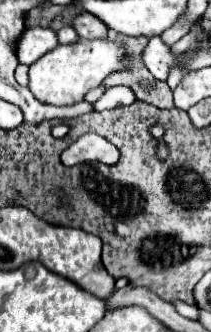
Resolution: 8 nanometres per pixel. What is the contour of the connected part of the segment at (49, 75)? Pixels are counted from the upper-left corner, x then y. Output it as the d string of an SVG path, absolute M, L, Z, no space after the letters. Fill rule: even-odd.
M107 39L107 55L43 55L29 67L29 89L43 103L73 105L83 101L89 89L99 87L107 75L121 71L127 65L127 49L121 43Z

